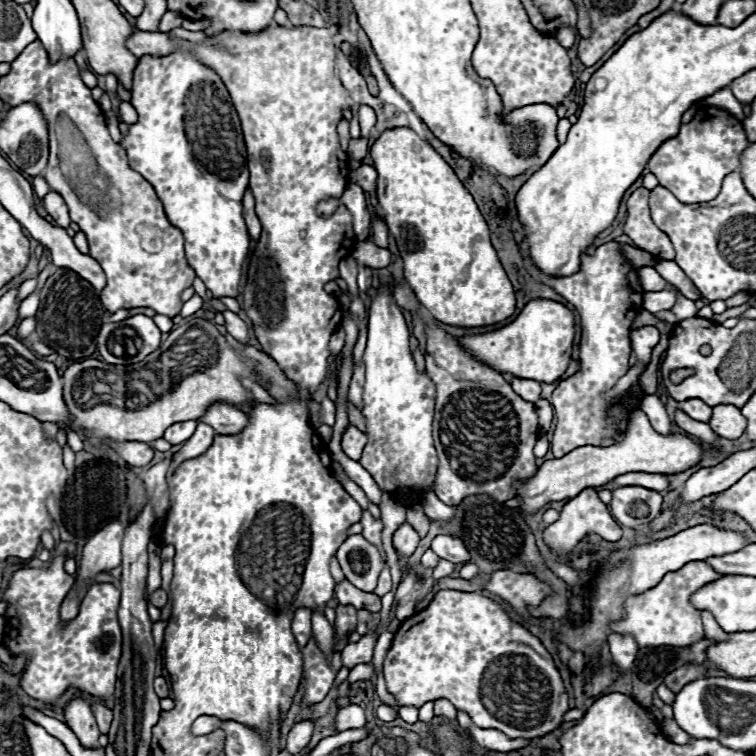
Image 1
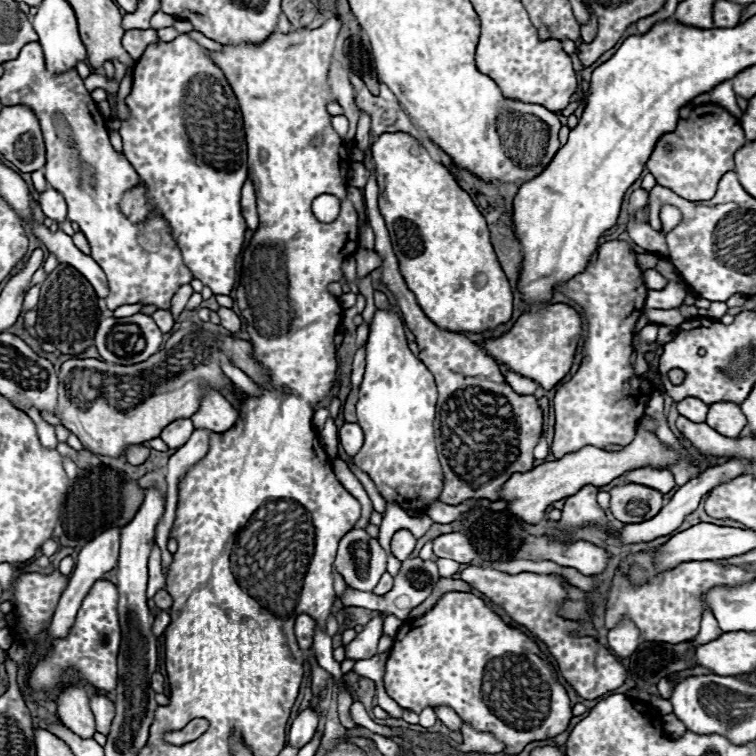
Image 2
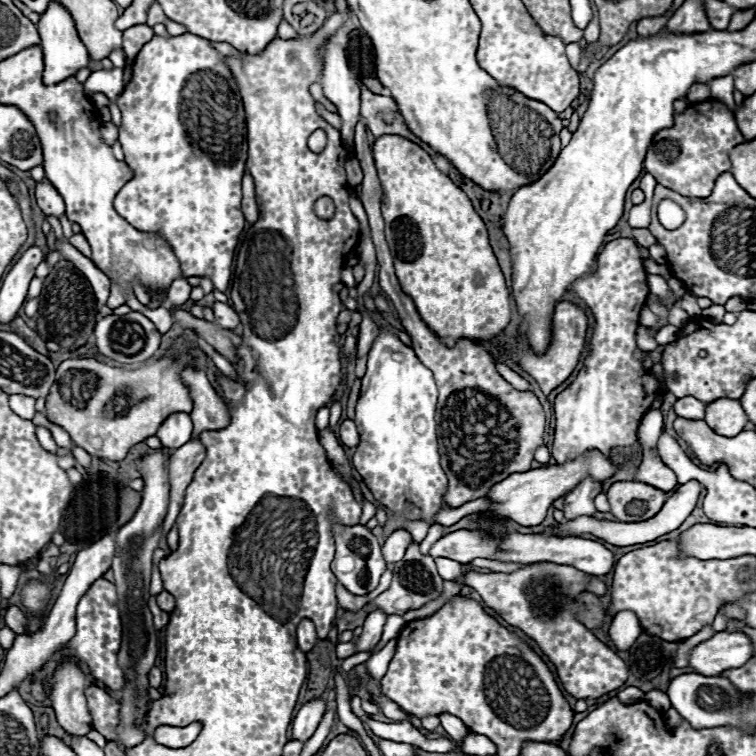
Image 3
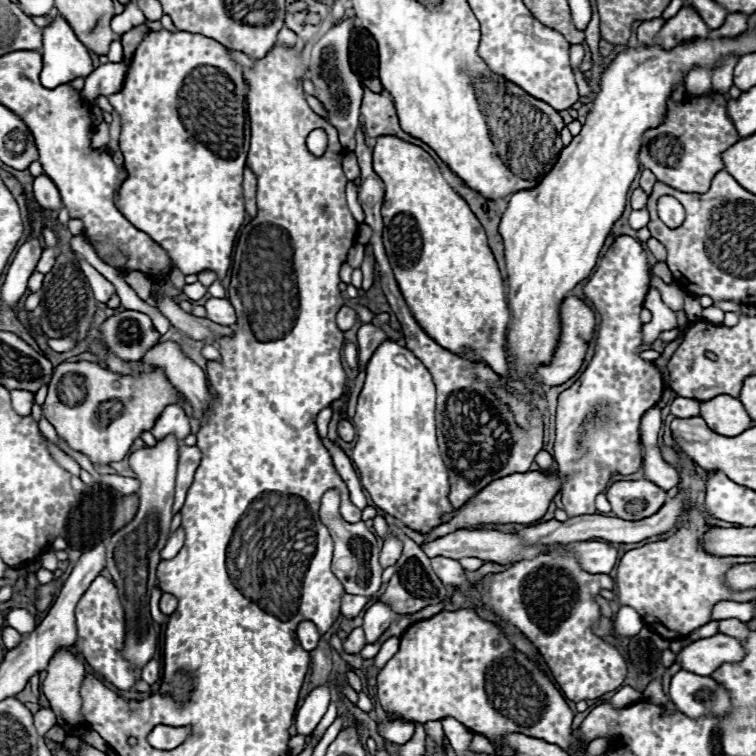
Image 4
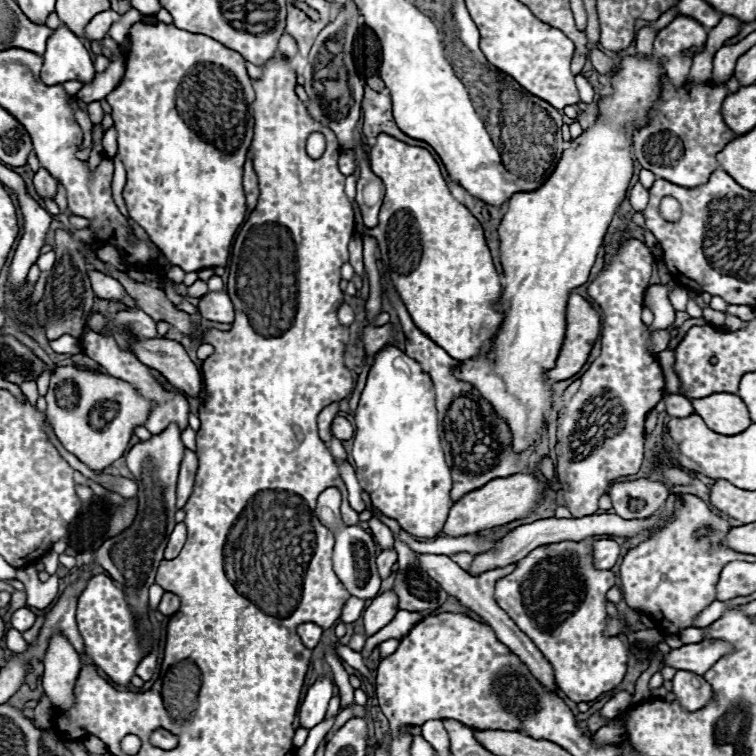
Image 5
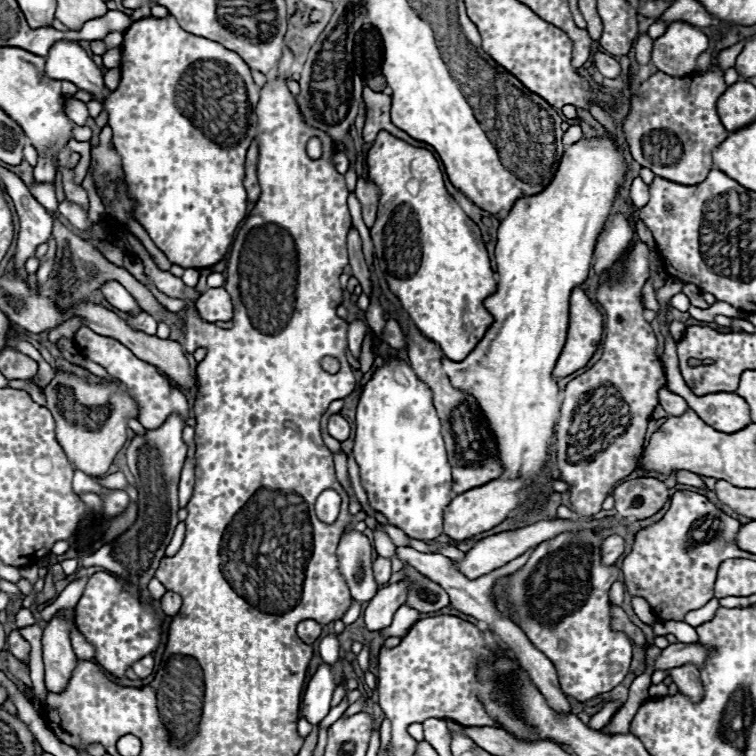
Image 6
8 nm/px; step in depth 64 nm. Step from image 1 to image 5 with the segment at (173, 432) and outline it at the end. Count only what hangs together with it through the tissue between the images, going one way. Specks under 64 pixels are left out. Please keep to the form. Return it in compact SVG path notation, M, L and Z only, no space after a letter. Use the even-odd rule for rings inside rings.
M84 330L82 336L80 336L80 346L82 346L82 352L86 356L90 356L92 360L96 360L106 370L106 374L134 384L134 388L138 388L140 396L146 396L148 400L154 402L154 408L150 410L150 416L148 416L148 420L144 424L152 434L160 434L172 422L178 424L180 430L184 430L188 426L188 412L190 410L188 410L188 400L184 398L184 394L170 390L162 380L158 380L158 376L152 372L152 368L148 368L146 364L142 364L132 352L122 350L112 336L102 336L102 334Z

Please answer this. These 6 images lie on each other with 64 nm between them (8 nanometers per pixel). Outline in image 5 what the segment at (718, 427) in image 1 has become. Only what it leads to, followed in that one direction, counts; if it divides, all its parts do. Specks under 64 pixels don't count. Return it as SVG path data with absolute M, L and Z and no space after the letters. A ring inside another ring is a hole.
M720 392L706 398L686 398L690 400L690 404L694 404L694 412L702 416L704 422L718 434L734 436L752 424L746 404L736 394Z

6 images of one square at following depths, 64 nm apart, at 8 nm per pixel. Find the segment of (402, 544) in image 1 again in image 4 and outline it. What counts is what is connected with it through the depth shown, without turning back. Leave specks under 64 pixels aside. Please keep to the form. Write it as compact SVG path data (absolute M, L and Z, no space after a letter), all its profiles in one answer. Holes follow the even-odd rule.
M390 536L386 542L384 542L384 548L380 552L380 564L382 568L388 568L388 566L394 566L398 556L402 552L402 544L398 542L396 536Z

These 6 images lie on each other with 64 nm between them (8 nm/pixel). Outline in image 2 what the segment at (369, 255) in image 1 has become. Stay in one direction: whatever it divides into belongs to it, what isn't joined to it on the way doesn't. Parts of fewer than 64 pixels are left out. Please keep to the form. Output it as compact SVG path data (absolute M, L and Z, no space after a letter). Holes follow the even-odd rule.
M358 250L354 256L356 256L356 262L358 262L358 266L356 266L356 278L358 280L364 278L364 276L368 276L374 268L378 268L382 264L382 258L376 252Z

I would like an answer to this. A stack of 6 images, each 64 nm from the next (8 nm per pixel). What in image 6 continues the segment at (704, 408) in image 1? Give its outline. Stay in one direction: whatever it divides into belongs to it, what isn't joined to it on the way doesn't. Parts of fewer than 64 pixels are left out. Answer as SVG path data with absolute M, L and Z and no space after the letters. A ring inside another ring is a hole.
M660 388L660 390L658 390L658 402L660 402L660 406L662 406L670 416L680 416L680 414L688 408L686 400L682 400L678 394L670 392L668 388Z

